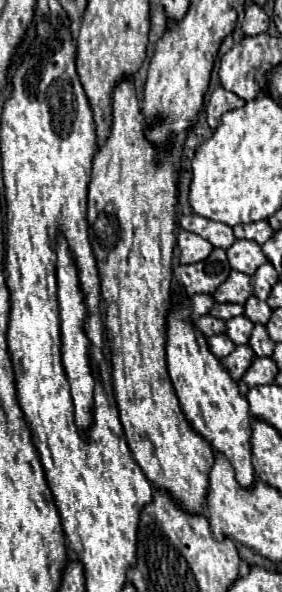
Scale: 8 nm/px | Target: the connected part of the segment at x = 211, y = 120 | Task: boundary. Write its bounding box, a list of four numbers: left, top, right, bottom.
[207,88,245,130]

